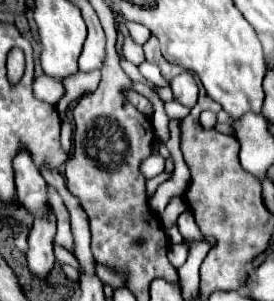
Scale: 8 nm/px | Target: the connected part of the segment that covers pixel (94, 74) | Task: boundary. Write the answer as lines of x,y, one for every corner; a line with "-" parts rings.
90,71
90,73
76,73
74,77
68,77
68,83
64,83
64,95
58,99
56,103
56,109
66,113
68,105
72,101
78,101
84,93
90,93
98,87
100,83
100,71

